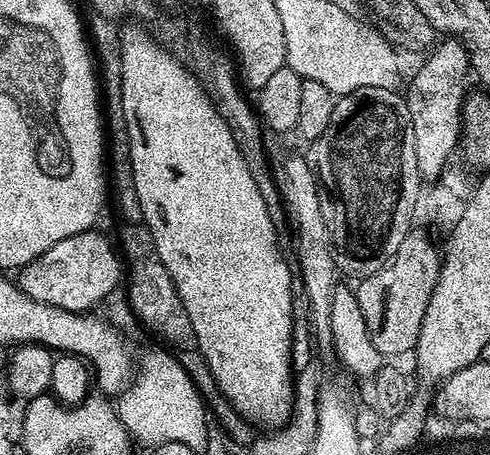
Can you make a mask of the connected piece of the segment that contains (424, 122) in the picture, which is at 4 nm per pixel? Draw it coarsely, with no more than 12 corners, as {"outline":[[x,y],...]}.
{"outline":[[440,45],[405,90],[420,179],[461,142],[471,55]]}

